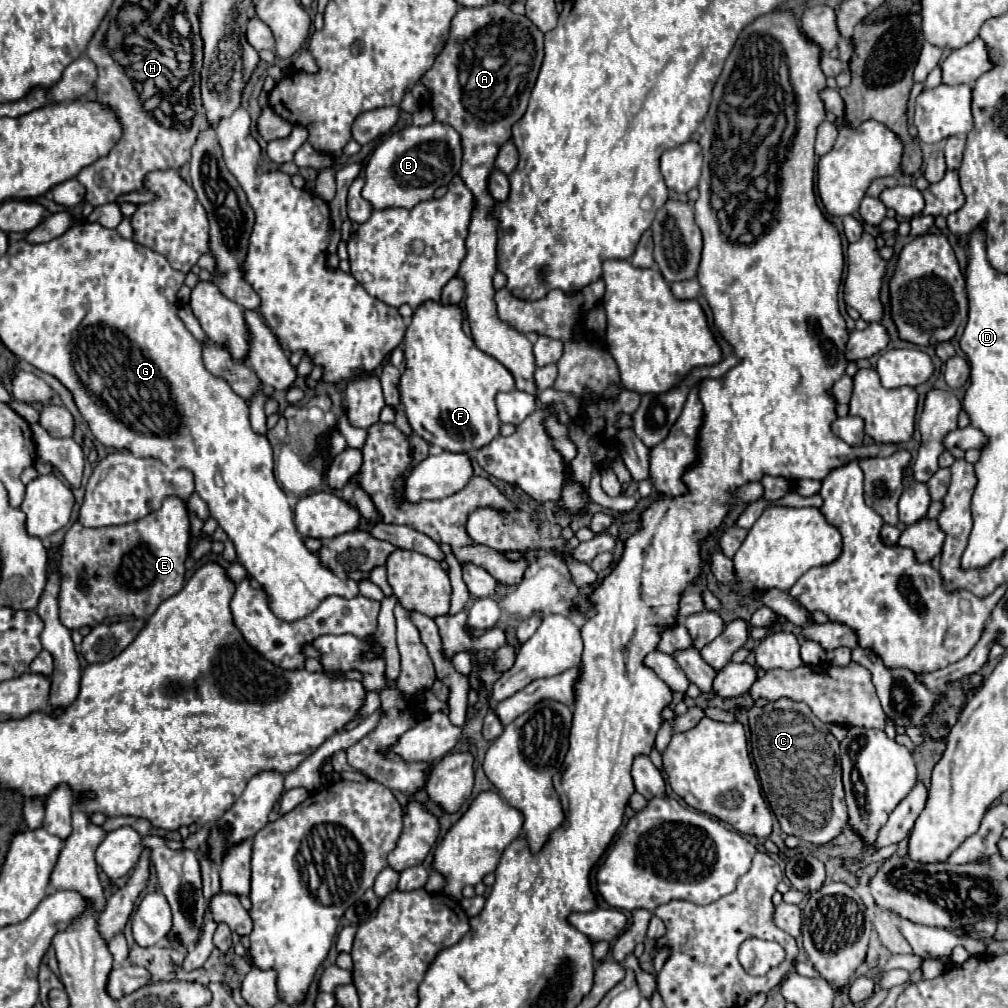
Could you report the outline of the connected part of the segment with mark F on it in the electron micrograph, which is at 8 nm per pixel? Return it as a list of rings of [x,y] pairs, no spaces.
[[[425,301],[413,313],[413,319],[405,331],[405,369],[399,379],[399,395],[405,415],[413,433],[427,439],[431,445],[439,445],[445,451],[473,451],[487,445],[501,427],[495,407],[495,395],[499,391],[513,391],[513,375],[493,357],[483,353],[471,337],[463,333],[463,311],[459,305],[443,305],[439,301]]]

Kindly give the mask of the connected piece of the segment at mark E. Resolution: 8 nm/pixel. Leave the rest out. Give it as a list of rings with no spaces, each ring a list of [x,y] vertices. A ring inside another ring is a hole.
[[[167,497],[155,513],[147,517],[127,523],[127,525],[113,525],[113,527],[97,527],[87,529],[75,523],[63,539],[61,559],[59,559],[59,617],[67,629],[79,629],[83,625],[95,627],[103,623],[107,617],[115,615],[133,615],[139,619],[149,619],[155,609],[169,599],[171,595],[179,593],[185,583],[185,559],[189,555],[189,517],[187,507],[179,497]]]

